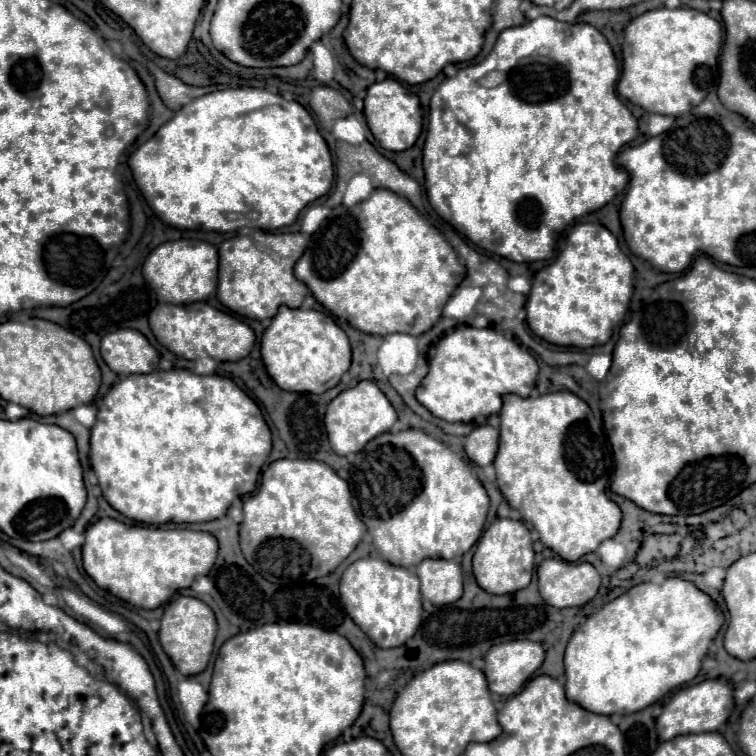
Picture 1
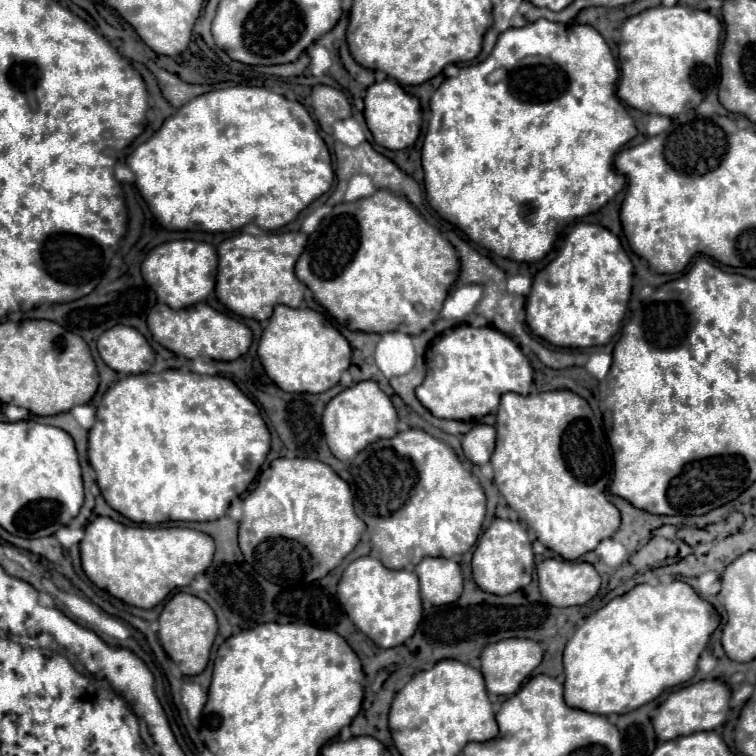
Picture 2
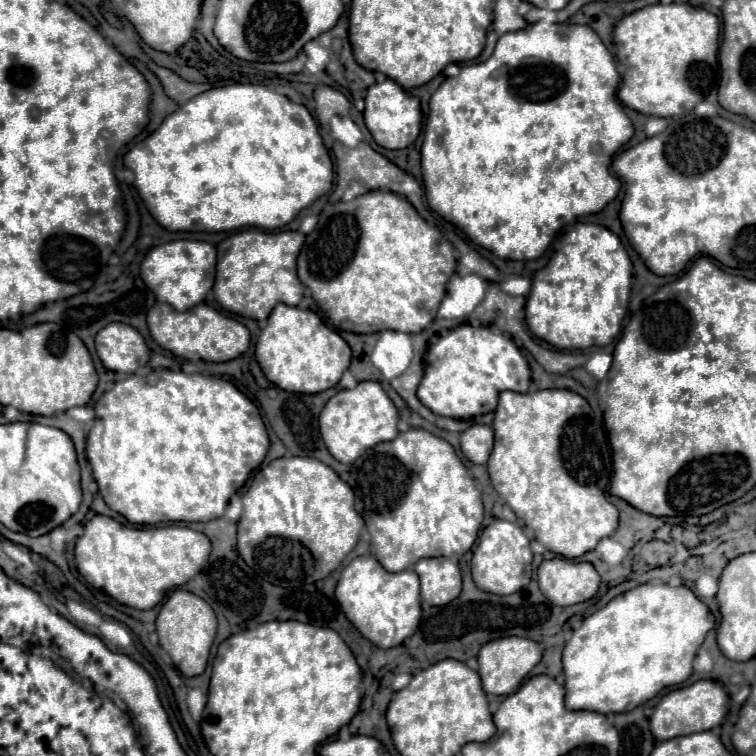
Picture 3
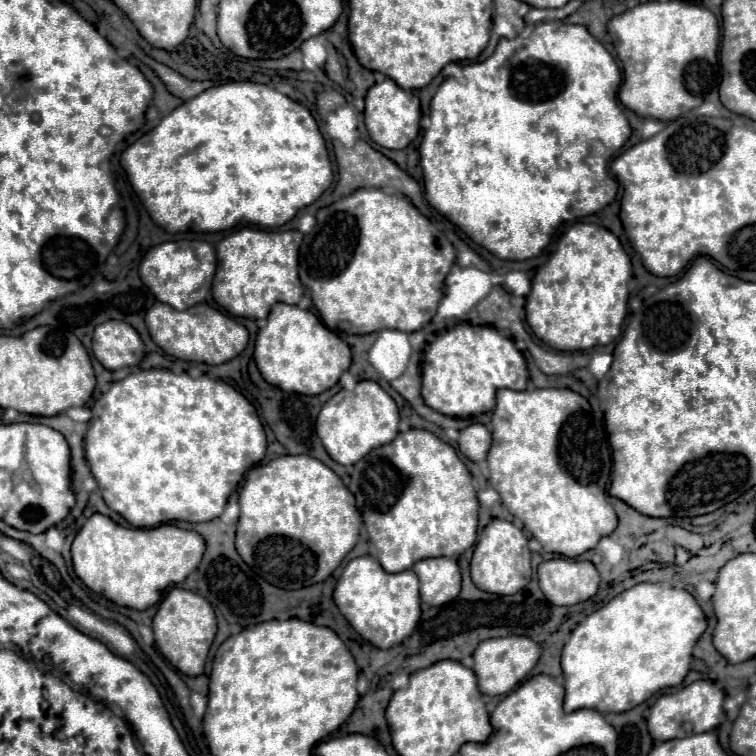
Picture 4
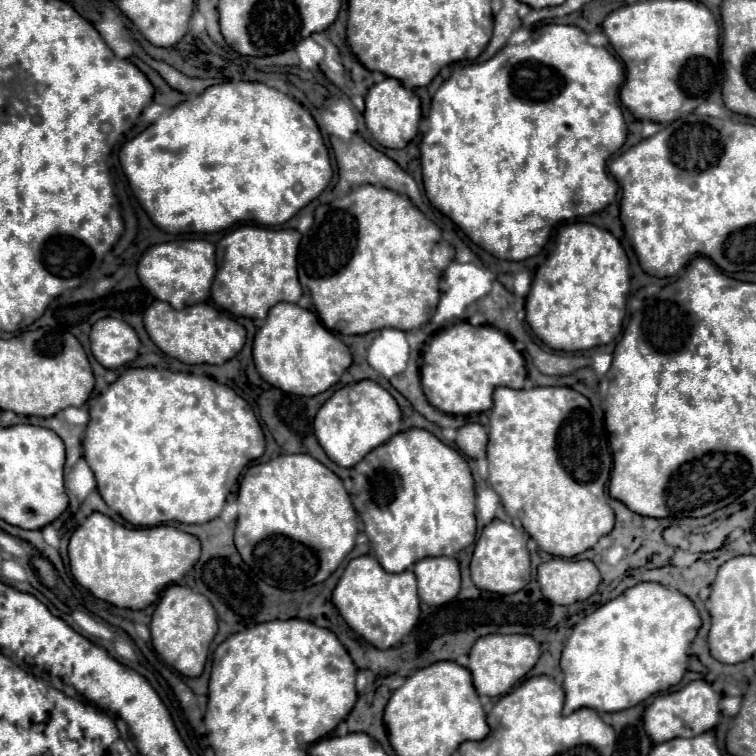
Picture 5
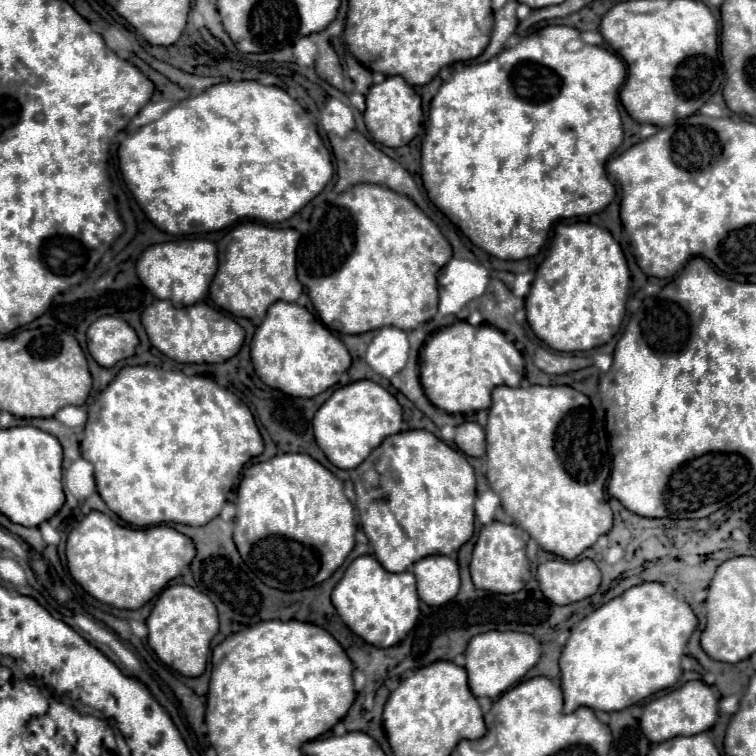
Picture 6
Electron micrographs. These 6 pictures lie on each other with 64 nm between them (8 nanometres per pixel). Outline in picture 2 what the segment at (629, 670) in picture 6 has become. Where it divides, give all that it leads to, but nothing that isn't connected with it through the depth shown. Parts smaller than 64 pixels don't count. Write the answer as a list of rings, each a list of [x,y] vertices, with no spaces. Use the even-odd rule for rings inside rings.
[[[674,580],[670,584],[656,584],[656,586],[652,586],[652,584],[638,584],[638,586],[634,586],[630,592],[614,598],[604,608],[600,608],[592,616],[588,616],[586,622],[584,622],[584,626],[578,628],[576,634],[572,636],[572,640],[566,644],[566,648],[564,648],[564,672],[566,672],[566,662],[568,662],[568,682],[564,682],[564,700],[566,700],[566,704],[570,708],[580,708],[584,712],[594,712],[594,714],[604,714],[604,716],[606,714],[626,714],[626,712],[632,712],[632,710],[640,708],[642,704],[658,698],[666,688],[678,686],[682,682],[688,682],[694,676],[698,656],[706,648],[706,644],[710,640],[710,634],[718,628],[718,624],[720,624],[718,612],[706,600],[702,600],[686,582]]]

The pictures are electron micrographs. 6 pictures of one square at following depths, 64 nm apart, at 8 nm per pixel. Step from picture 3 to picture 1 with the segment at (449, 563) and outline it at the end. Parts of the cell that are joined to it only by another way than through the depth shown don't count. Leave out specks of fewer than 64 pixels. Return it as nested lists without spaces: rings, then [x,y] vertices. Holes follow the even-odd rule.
[[[424,560],[414,570],[420,578],[420,594],[434,606],[456,602],[462,596],[462,568],[454,560]]]

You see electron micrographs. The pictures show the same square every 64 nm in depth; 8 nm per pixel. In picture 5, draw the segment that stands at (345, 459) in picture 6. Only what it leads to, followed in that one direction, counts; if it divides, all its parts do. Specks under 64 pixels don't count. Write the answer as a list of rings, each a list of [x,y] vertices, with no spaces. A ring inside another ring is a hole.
[[[360,380],[352,386],[336,390],[332,398],[316,412],[314,434],[334,464],[352,468],[372,448],[384,444],[394,434],[398,434],[400,422],[402,422],[402,412],[392,394],[372,380]]]

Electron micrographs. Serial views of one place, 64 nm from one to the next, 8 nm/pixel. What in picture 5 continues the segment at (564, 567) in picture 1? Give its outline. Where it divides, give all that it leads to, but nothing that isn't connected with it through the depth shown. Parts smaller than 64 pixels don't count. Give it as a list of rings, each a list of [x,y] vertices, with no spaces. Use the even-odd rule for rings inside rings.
[[[552,558],[538,566],[538,584],[552,604],[574,604],[596,592],[600,572],[590,560]]]

